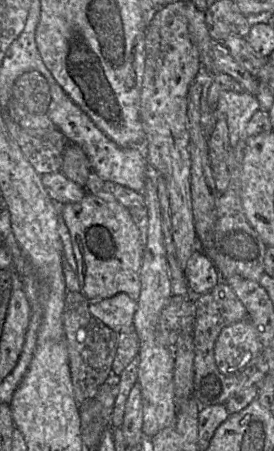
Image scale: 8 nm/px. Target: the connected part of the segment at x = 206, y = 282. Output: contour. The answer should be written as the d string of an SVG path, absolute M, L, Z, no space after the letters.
M202 250L192 253L184 274L193 296L207 293L222 280L215 265Z

